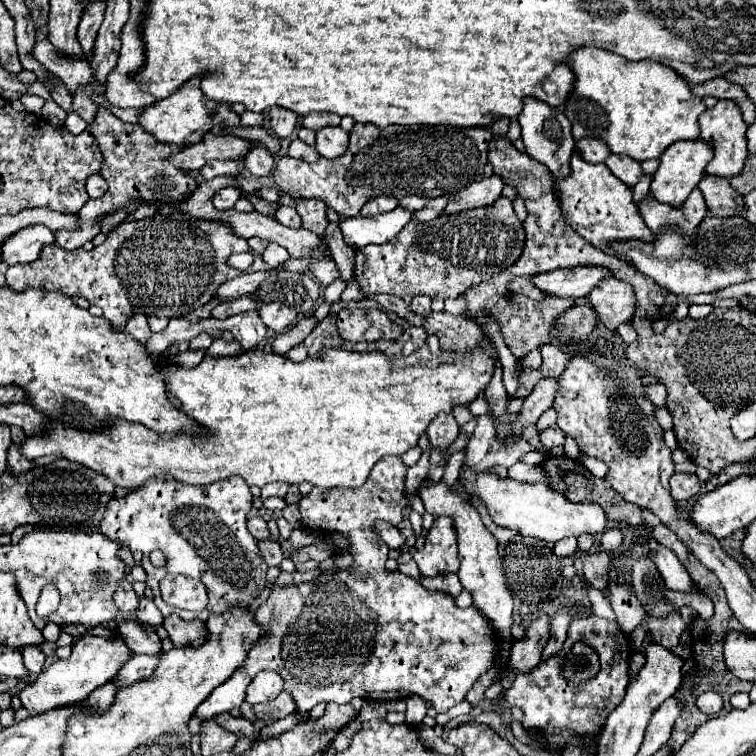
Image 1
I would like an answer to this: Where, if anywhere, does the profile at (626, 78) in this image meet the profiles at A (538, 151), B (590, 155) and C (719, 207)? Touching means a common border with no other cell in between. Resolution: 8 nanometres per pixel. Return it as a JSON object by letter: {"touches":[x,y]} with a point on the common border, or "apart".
{"A":{"touches":[570,123]},"B":{"touches":[598,139]},"C":"apart"}

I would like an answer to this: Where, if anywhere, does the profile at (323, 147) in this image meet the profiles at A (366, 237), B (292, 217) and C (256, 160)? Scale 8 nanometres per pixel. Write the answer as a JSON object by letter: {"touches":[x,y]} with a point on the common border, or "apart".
{"A":"apart","B":"apart","C":"apart"}

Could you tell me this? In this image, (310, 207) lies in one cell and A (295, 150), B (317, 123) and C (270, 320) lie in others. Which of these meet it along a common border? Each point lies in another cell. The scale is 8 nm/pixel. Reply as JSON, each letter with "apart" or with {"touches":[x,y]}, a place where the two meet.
{"A":"apart","B":"apart","C":"apart"}

